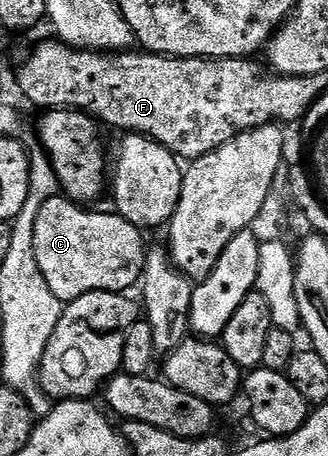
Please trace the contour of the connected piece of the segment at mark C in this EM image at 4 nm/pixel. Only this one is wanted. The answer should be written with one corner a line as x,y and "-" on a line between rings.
58,195
44,203
37,214
33,227
33,251
37,255
37,267
49,283
49,291
57,295
61,302
76,301
81,295
93,291
122,293
140,284
146,263
148,246
143,245
144,234
133,223
114,211
108,213
90,213
90,208
76,203
66,196

